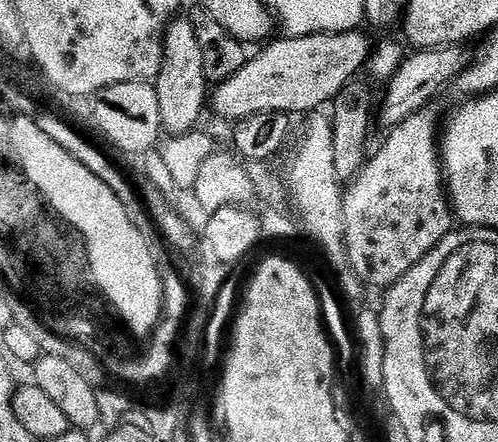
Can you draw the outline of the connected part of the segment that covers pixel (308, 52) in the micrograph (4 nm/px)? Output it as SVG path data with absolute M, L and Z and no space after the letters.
M364 30L323 32L313 36L293 36L283 39L273 39L271 42L265 43L257 51L261 52L257 56L253 55L249 58L242 66L242 70L238 70L238 74L234 74L234 78L215 85L210 96L211 111L213 108L224 120L239 122L254 114L266 114L267 112L282 112L285 114L302 112L302 114L309 114L323 109L325 106L331 105L335 96L346 85L351 84L360 76L358 74L367 65L368 57L374 47L373 41L368 41L368 36L364 33Z

